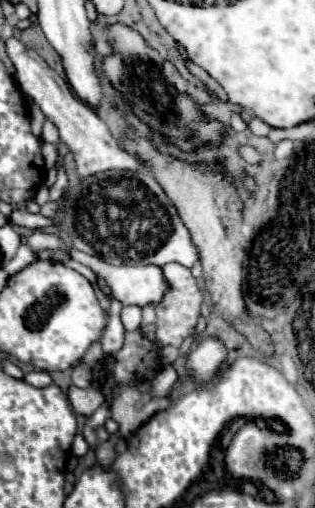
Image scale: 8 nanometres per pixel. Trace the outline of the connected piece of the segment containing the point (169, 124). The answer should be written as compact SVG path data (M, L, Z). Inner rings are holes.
M110 26L108 38L116 46L116 52L112 56L106 56L106 60L102 62L102 70L110 78L114 88L132 104L140 120L152 124L152 128L162 132L164 136L170 136L172 142L182 150L194 150L206 142L222 140L222 126L198 112L198 108L202 106L200 102L204 100L200 98L200 92L204 92L202 88L190 86L180 74L176 74L172 62L164 60L142 40L138 32L130 30L128 26ZM186 94L190 94L194 100L188 100Z

